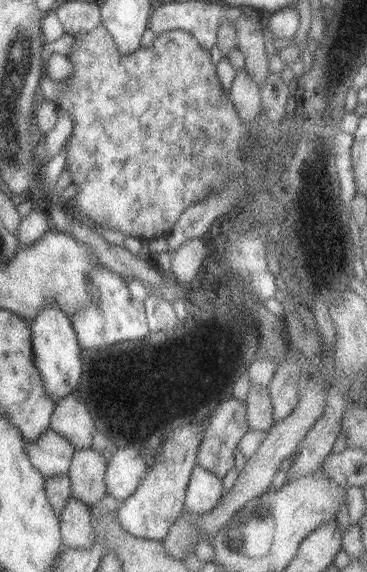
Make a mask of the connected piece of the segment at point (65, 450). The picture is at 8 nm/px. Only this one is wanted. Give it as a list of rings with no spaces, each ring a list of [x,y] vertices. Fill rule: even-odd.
[[[46,429],[36,440],[22,444],[30,464],[44,477],[66,475],[74,449],[56,432]]]

